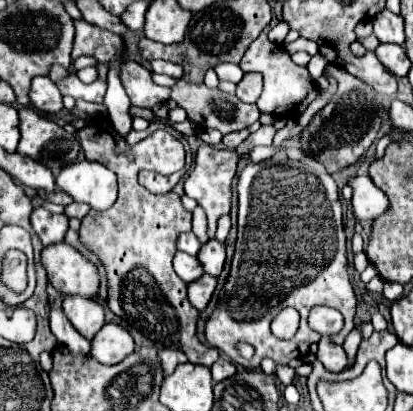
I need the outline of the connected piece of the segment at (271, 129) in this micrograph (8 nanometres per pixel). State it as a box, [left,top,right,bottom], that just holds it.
[237,124,277,156]

